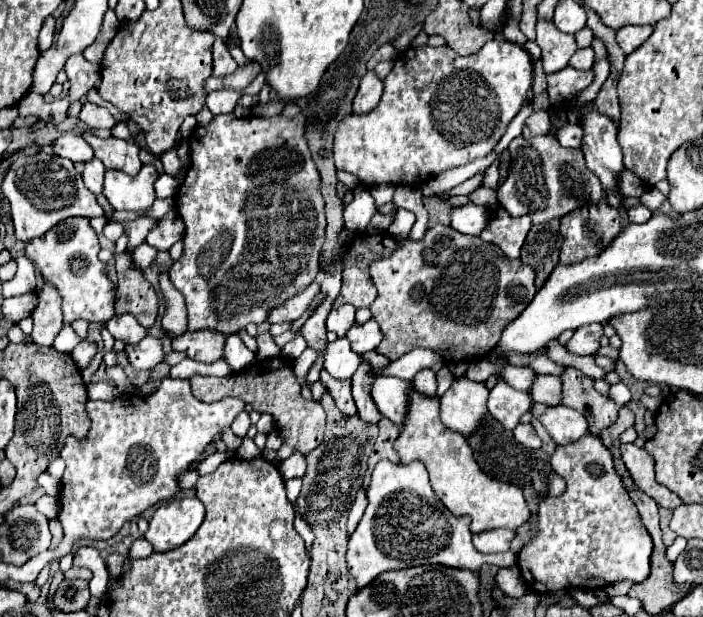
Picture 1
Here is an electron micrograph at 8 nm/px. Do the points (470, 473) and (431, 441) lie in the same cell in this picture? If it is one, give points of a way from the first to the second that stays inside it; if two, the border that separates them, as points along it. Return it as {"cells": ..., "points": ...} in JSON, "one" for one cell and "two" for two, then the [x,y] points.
{"cells":"one","points":[[447,463]]}

